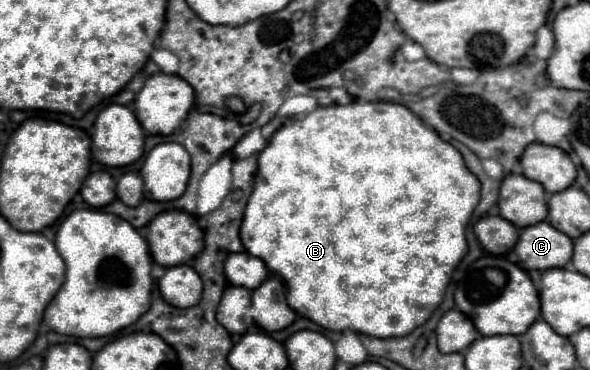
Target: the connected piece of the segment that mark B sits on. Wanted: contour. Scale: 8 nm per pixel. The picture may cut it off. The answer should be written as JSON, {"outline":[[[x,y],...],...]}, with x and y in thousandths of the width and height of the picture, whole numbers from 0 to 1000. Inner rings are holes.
{"outline":[[[600,273],[593,284],[536,289],[515,322],[498,322],[488,338],[478,338],[458,370],[451,403],[437,419],[434,484],[437,495],[431,489],[431,516],[420,538],[407,614],[407,641],[417,678],[444,700],[451,722],[481,759],[485,814],[502,846],[559,895],[593,889],[627,911],[681,911],[729,862],[732,841],[749,819],[769,722],[793,678],[786,624],[803,559],[814,543],[814,489],[790,457],[783,419],[763,386],[749,381],[742,359],[695,295],[654,273]]]}

